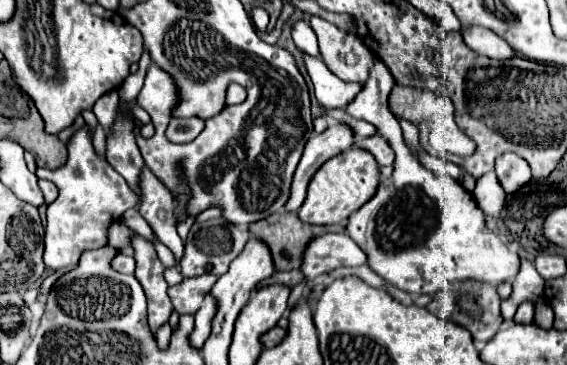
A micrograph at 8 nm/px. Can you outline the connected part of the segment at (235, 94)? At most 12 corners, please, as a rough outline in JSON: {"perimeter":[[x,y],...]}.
{"perimeter":[[238,83],[226,89],[226,105],[244,101],[246,89]]}

